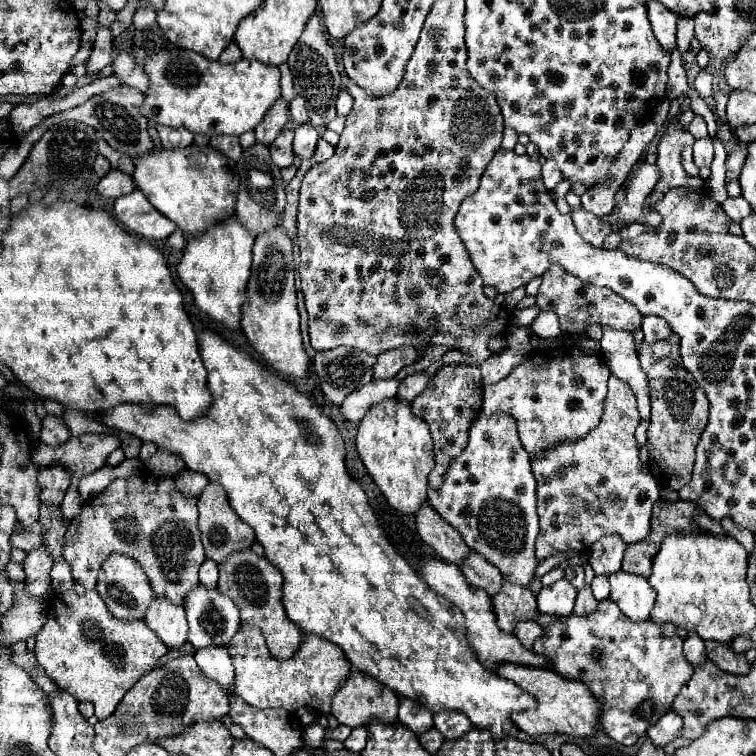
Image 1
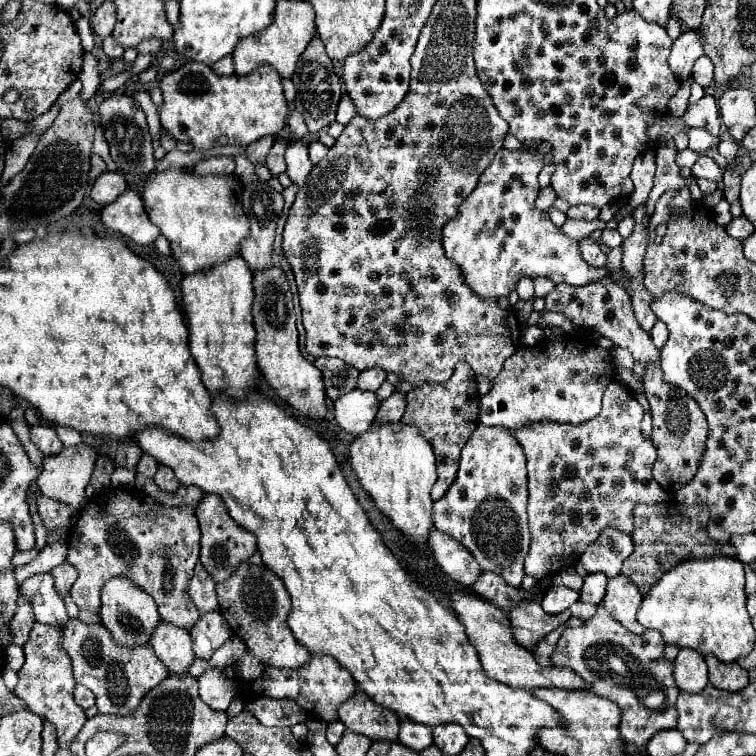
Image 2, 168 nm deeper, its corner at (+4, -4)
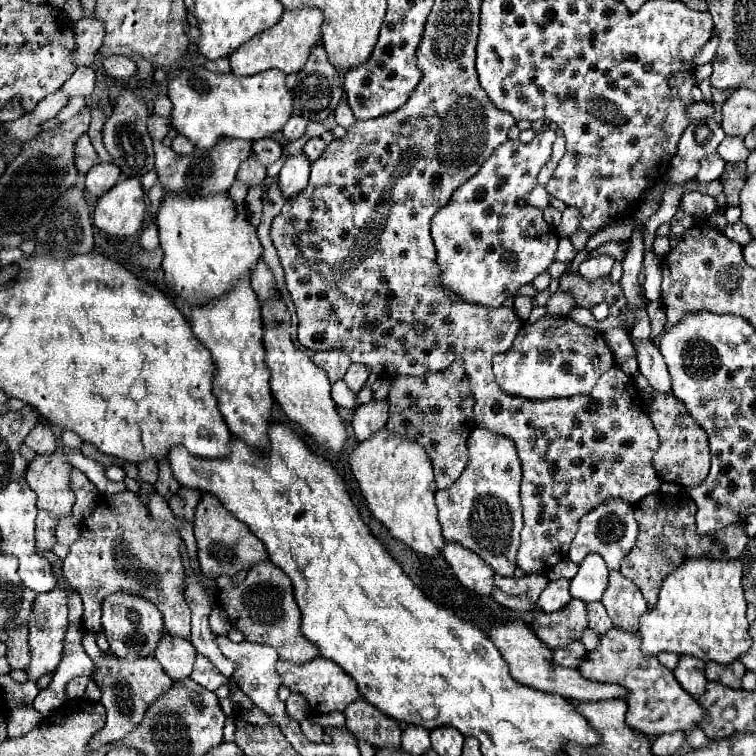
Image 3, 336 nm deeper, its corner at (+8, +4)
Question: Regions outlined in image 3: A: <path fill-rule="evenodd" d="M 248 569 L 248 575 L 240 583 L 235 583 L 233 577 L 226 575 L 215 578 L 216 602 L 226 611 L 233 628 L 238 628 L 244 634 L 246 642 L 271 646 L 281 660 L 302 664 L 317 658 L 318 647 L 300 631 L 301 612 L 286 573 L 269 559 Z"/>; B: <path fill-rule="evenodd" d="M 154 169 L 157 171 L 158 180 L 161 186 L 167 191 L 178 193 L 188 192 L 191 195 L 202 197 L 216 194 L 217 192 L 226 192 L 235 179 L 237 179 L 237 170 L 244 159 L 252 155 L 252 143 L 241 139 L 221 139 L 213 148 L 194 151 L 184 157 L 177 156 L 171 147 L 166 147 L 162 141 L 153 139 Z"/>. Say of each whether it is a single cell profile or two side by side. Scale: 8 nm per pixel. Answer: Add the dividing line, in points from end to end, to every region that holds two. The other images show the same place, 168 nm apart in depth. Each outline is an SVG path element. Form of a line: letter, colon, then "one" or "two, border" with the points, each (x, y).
A: one
B: one

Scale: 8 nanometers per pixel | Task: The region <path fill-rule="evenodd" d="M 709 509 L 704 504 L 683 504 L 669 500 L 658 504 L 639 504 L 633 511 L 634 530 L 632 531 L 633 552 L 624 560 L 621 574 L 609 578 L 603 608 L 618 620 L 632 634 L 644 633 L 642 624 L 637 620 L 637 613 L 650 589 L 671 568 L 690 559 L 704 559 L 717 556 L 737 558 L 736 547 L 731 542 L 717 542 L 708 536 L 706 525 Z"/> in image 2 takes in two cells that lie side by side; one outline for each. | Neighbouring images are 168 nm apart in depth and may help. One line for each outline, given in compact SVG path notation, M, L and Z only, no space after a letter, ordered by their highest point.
M669 500L658 504L639 504L633 511L633 552L624 560L621 574L636 585L642 596L671 568L690 559L704 559L717 556L737 558L736 547L731 542L717 542L708 536L706 525L709 509L704 504L683 504Z
M620 574L609 578L606 594L601 604L624 628L627 628L632 634L640 635L645 630L637 620L637 613L642 602L643 596L636 585L630 582L629 578Z

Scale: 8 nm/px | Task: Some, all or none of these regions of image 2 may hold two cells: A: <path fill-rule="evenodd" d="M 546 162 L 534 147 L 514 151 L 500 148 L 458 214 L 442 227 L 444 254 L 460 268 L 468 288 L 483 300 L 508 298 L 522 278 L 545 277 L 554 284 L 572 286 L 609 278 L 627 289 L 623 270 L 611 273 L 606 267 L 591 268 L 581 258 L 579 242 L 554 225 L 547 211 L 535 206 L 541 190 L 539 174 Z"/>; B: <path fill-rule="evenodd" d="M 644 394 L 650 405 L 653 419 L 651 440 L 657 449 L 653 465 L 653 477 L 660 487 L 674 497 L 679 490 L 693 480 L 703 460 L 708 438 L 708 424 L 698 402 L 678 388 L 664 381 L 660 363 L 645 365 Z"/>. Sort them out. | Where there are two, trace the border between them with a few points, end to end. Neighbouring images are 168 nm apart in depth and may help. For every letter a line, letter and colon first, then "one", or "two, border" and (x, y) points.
A: one
B: one

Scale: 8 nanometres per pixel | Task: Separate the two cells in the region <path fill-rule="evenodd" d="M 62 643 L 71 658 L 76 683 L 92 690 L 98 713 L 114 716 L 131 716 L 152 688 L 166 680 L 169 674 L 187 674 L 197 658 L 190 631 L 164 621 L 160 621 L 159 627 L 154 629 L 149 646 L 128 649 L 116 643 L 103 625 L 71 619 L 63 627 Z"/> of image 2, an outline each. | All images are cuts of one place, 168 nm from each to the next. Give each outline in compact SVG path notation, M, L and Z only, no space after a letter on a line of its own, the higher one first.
M71 619L63 627L62 643L64 651L71 658L76 683L92 690L97 712L101 714L131 716L144 696L169 676L167 668L158 660L152 647L125 648L114 641L103 625L90 625Z
M160 621L159 627L154 629L149 647L152 647L154 654L164 664L169 674L176 676L187 674L197 658L193 651L190 631L164 621Z

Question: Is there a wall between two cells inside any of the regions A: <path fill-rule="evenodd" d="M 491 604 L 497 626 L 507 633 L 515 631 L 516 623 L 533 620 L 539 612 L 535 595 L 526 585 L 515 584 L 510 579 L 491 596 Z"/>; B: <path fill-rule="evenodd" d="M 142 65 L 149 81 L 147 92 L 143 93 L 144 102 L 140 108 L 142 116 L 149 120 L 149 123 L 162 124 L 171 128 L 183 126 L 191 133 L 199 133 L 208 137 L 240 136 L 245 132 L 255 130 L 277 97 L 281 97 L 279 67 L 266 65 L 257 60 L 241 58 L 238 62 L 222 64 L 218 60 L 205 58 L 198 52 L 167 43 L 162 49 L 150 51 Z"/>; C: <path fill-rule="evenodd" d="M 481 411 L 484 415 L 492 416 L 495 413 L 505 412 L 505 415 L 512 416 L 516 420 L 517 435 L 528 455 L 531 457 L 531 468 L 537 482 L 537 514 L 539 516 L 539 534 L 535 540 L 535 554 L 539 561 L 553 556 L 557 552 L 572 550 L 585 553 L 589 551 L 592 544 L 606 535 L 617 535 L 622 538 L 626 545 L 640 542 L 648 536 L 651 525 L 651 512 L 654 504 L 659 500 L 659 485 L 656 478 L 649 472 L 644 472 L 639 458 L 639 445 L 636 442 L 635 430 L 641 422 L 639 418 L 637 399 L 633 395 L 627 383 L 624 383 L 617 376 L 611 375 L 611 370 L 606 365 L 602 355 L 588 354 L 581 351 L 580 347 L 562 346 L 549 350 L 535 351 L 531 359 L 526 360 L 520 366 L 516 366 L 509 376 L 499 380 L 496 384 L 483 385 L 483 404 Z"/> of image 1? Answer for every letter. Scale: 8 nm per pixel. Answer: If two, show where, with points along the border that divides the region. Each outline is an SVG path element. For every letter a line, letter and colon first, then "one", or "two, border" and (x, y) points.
A: one
B: one
C: two, border (611, 375), (607, 380), (599, 422), (580, 439), (561, 441), (531, 459)

